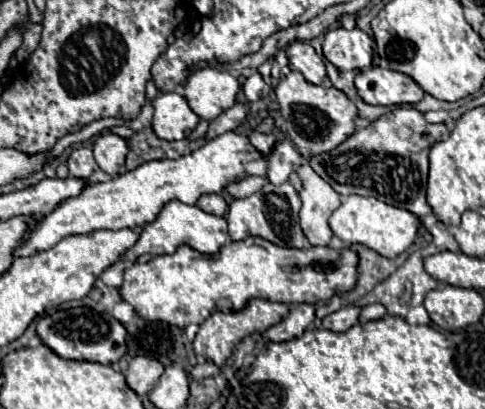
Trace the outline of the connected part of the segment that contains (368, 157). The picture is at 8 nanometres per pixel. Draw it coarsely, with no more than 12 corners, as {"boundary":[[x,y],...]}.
{"boundary":[[401,106],[309,164],[341,196],[421,218],[447,126]]}

